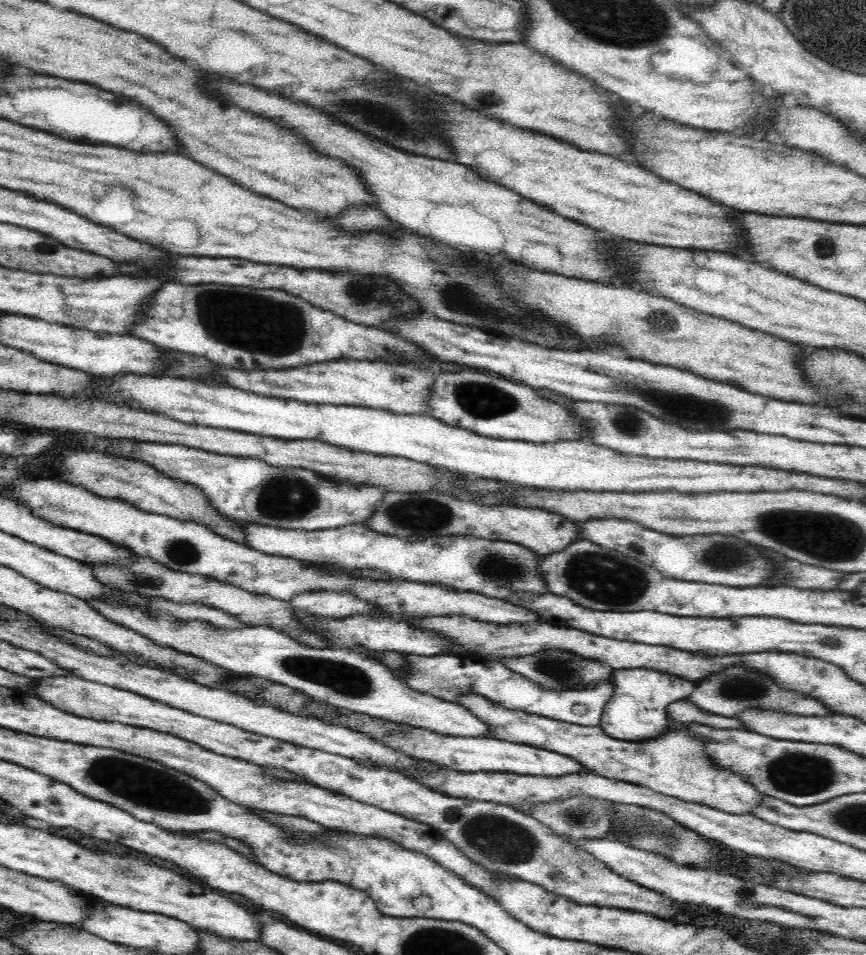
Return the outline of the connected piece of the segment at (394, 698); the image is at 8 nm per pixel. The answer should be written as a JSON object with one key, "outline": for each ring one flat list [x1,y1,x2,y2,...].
{"outline":[[98,599,87,602,108,620,114,620,148,640,162,646,172,646,213,662,239,676,251,675,283,684,306,694,314,700,323,700,351,713,360,713,384,719,399,725,424,728,444,736,478,738,492,737,491,728,460,704,443,701,432,695,412,690,396,678,381,658,371,658,363,652,350,649,314,648,298,643,292,637,267,627,248,627,238,632,213,630,200,621,172,621,170,617,152,619,140,607,118,607]]}

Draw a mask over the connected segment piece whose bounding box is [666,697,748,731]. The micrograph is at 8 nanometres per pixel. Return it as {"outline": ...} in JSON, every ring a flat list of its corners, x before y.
{"outline":[[690,697,672,702,666,708,666,716,671,719,670,724,700,724,716,730,736,729,738,731,748,731,747,726,745,726,738,717,728,718,706,712,702,708,698,708,698,706,691,701]]}

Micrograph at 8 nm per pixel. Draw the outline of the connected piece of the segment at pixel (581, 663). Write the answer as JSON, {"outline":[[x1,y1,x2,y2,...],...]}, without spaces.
{"outline":[[544,648,544,650,538,650,534,654,522,654,522,656,504,656,504,658,498,658,498,662,517,675,522,675,533,683,540,685,540,687,552,690,552,692,591,689,597,687,600,683,616,682,620,675,602,660,584,658,559,648]]}

